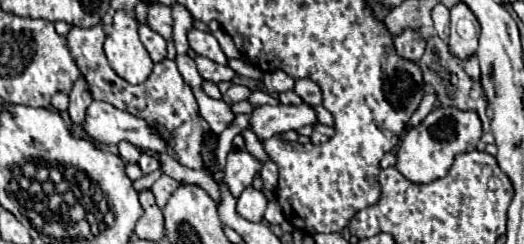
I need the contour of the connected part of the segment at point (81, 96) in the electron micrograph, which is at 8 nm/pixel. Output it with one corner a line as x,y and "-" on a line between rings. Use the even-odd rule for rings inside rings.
79,78
75,84
73,84
73,90
69,94
69,108
67,108
67,116
71,120
73,126
79,126
83,124
83,118
85,118
85,110
87,106
91,104
91,94
89,94
89,86
85,84
83,78

